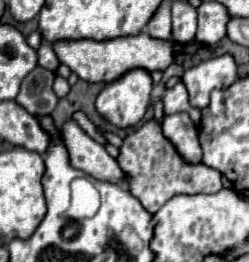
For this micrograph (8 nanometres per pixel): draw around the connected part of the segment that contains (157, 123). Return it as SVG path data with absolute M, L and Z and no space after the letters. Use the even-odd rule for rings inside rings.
M148 120L136 132L124 136L116 162L124 172L122 184L152 214L176 194L214 194L222 190L222 176L216 170L202 164L188 164L178 154L172 142L162 134L162 120Z

